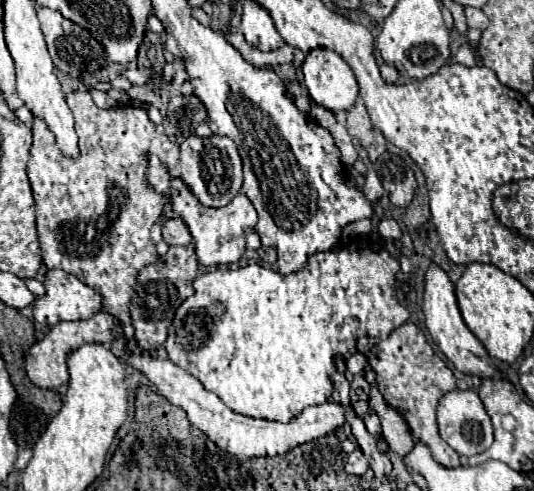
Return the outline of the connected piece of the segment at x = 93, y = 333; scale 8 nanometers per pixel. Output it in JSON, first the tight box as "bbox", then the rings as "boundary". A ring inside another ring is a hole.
{"bbox":[25,313,115,389],"boundary":[[[95,313],[89,319],[81,319],[81,321],[63,321],[57,323],[49,329],[49,333],[35,341],[27,351],[25,351],[25,371],[27,377],[31,379],[31,383],[35,383],[41,389],[57,389],[61,385],[67,383],[69,373],[67,373],[67,353],[81,347],[83,343],[109,343],[115,337],[115,319],[109,313]]]}

